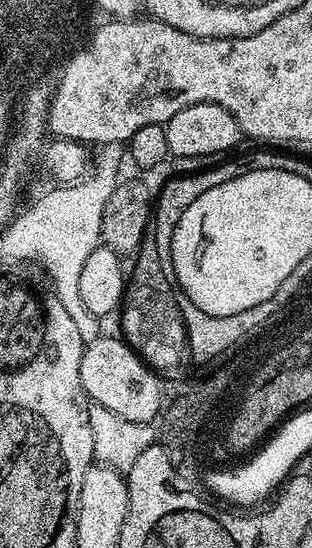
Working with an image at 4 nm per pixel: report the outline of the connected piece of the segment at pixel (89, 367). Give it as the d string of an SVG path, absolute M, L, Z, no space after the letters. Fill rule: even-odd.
M100 337L81 352L81 384L92 402L126 418L127 421L152 424L161 411L161 383L148 363L124 338Z

